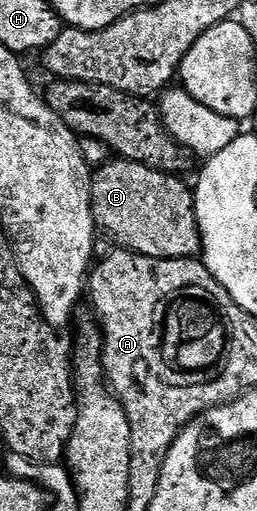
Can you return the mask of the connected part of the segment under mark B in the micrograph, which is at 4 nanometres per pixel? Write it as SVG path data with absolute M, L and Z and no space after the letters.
M112 158L98 165L91 177L91 213L95 227L120 249L158 260L185 260L200 255L199 227L195 217L195 193L178 175L161 172L132 160Z

